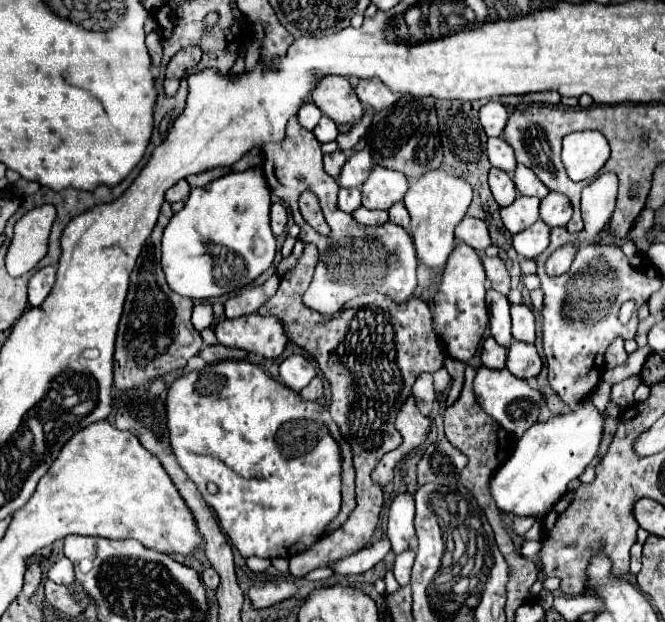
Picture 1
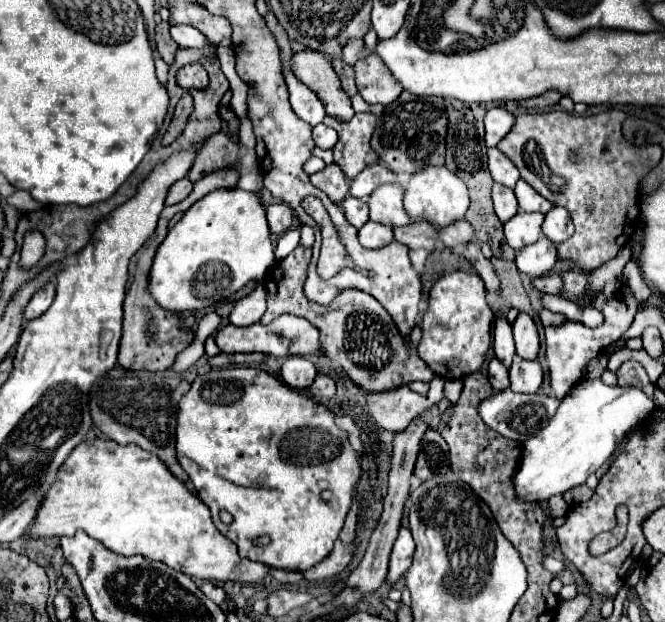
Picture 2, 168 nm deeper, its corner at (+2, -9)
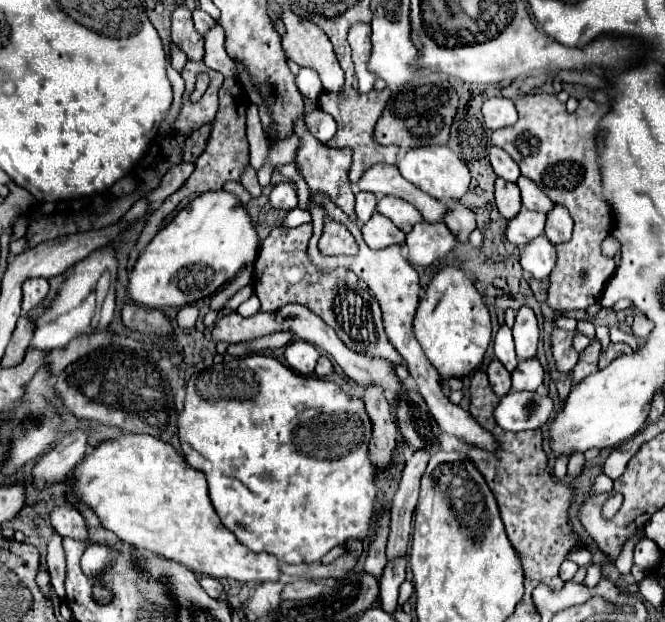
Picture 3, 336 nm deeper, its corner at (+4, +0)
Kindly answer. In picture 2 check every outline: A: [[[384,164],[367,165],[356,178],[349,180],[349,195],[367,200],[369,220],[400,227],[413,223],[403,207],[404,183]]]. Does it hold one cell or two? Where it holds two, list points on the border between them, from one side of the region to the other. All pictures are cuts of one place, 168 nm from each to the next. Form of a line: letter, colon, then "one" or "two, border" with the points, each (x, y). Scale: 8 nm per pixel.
A: two, border (399, 182), (382, 183), (367, 199)

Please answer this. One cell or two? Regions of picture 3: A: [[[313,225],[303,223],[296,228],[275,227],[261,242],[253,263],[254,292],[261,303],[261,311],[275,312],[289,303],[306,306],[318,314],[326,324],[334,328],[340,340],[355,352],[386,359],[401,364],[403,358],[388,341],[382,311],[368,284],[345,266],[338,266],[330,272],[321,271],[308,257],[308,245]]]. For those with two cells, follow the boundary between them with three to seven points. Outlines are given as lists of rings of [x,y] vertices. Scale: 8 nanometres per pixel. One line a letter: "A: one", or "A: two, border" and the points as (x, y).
A: one

